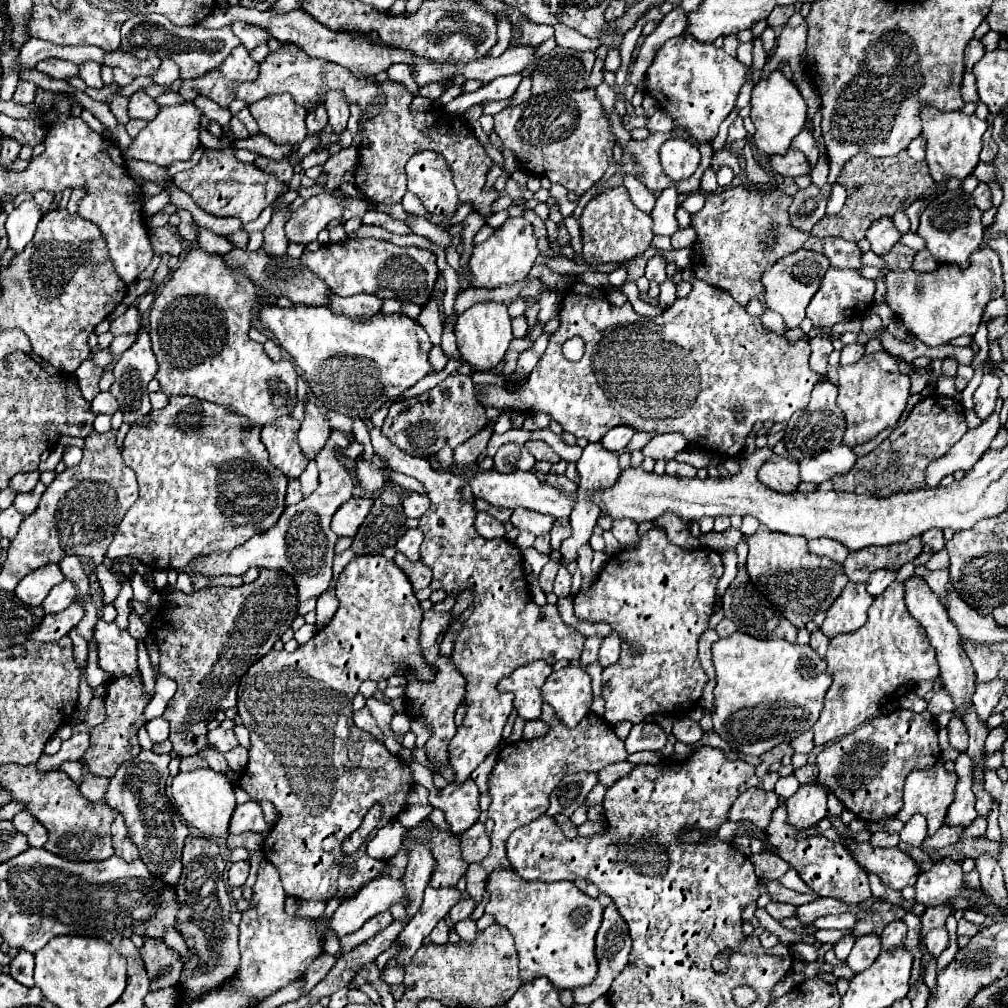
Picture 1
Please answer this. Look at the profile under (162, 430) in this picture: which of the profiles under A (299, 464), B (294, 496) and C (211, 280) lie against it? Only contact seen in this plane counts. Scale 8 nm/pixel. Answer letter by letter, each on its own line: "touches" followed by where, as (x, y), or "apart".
A: touches (268, 455)
B: touches (285, 492)
C: touches (219, 404)

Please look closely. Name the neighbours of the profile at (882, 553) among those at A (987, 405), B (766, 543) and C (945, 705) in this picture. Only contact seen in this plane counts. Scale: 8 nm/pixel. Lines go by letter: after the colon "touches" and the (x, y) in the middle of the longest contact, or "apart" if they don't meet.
A: apart
B: touches (844, 573)
C: apart

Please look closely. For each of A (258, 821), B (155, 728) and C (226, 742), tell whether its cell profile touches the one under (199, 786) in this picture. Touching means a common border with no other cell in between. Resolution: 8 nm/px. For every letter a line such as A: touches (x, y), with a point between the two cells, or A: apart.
A: touches (230, 819)
B: apart
C: apart

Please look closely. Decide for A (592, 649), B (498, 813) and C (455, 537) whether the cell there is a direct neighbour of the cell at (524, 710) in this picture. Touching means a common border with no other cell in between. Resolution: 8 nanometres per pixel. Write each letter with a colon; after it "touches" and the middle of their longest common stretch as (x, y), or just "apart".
A: apart
B: touches (540, 710)
C: touches (518, 667)

